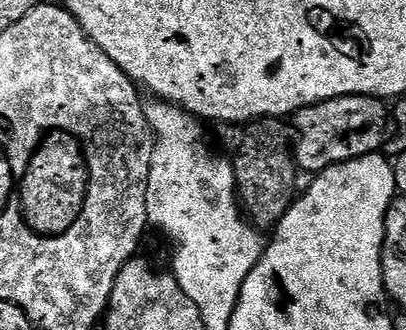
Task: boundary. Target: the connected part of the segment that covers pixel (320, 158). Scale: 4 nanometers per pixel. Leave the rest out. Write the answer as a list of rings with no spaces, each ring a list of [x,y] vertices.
[[[346,95],[302,107],[293,116],[293,159],[298,170],[318,173],[350,159],[376,154],[389,130],[388,104],[368,95]]]

